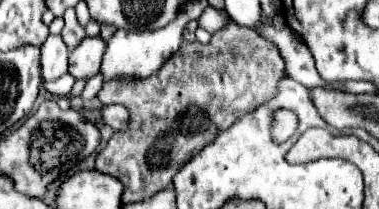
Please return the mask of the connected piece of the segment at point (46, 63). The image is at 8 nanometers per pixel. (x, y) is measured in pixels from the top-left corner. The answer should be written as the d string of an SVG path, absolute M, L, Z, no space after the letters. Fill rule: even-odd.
M47 36L47 42L41 44L41 68L43 68L43 80L57 80L63 74L67 74L67 56L69 50L61 36Z

